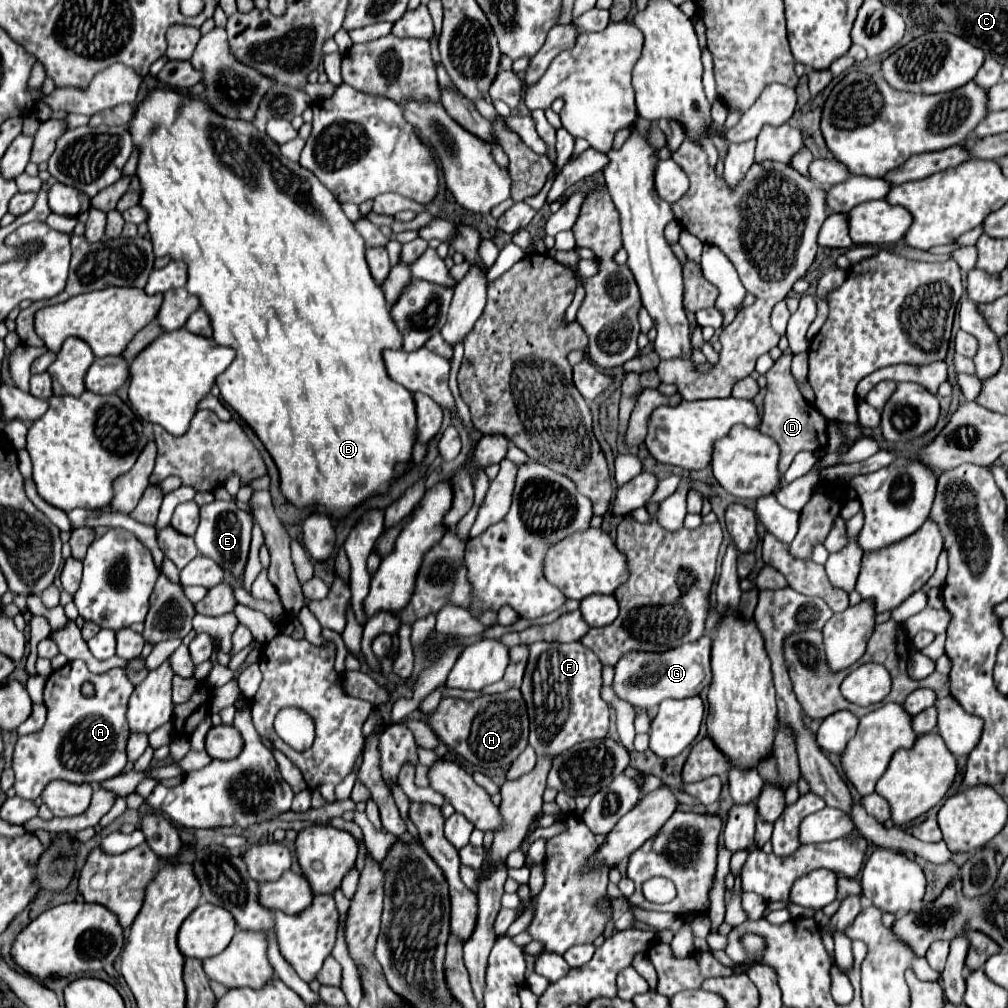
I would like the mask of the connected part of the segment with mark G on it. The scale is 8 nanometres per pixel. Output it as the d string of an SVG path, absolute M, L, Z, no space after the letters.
M708 635L694 643L680 645L666 653L630 653L624 655L614 667L616 677L612 689L624 701L640 709L654 709L664 699L684 699L700 695L704 687L712 683L710 671L710 643Z

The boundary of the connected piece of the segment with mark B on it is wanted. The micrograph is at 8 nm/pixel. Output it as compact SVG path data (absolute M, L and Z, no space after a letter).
M152 89L144 101L138 103L130 123L126 125L130 129L130 135L134 139L134 149L138 149L138 167L136 177L142 185L140 201L138 205L146 209L148 213L148 233L154 245L154 255L164 257L170 255L174 261L184 261L188 265L188 283L186 289L192 295L200 297L202 307L212 319L214 327L214 341L218 345L226 345L236 349L236 359L224 371L218 375L216 385L220 389L222 399L238 411L238 415L256 431L268 453L278 465L280 471L280 489L282 495L294 503L296 507L306 505L324 505L328 513L332 515L346 515L354 505L362 503L372 493L384 493L394 481L394 463L408 461L412 455L414 445L414 431L416 431L416 411L414 411L414 399L412 393L394 383L384 367L382 351L386 347L396 349L402 347L402 337L390 319L390 311L386 307L386 299L382 295L382 289L374 283L370 269L364 259L364 239L358 231L354 231L354 225L350 219L346 219L340 203L306 171L300 163L286 159L280 153L280 147L268 139L266 133L258 131L254 123L246 123L244 119L226 119L218 115L204 99L184 95L178 91L166 91L166 89Z

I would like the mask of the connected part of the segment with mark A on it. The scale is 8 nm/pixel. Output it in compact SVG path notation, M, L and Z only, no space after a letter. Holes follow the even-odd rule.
M76 659L54 671L44 687L44 705L48 709L46 725L38 733L16 741L12 761L16 795L34 801L54 779L100 785L102 781L116 777L126 765L126 741L130 731L124 713L132 691L134 687L124 669L110 669L102 675L94 675L82 659ZM84 681L94 683L96 695L92 699L82 697L80 693Z

